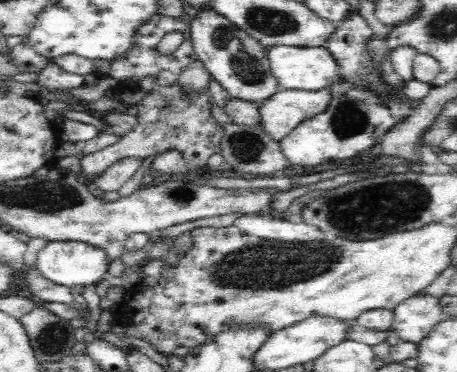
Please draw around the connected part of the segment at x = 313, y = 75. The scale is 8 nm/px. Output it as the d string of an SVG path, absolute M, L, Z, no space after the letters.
M280 45L268 48L269 65L277 78L280 89L320 90L338 81L338 65L331 52L325 47L304 48L303 46Z

